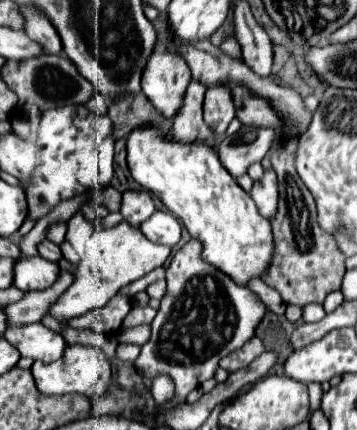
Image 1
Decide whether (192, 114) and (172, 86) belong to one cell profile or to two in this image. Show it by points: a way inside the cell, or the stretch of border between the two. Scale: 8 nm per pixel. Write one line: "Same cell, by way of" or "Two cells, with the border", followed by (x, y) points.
Two cells, with the border (172, 119), (172, 117), (176, 114), (176, 109), (180, 108), (181, 98), (183, 97), (184, 89), (187, 89), (188, 81), (191, 81), (192, 77)

